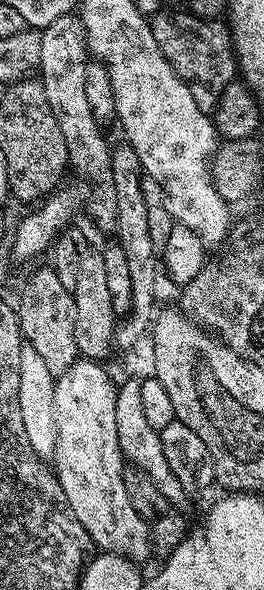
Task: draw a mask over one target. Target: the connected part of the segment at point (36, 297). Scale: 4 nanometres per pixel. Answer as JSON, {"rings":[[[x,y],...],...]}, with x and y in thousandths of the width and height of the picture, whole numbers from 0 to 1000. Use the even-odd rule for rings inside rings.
{"rings":[[[163,451],[102,471],[68,515],[61,508],[61,527],[87,578],[114,583],[136,600],[152,600],[152,608],[182,619],[201,637],[239,637],[303,603],[280,564],[277,493],[227,480],[201,454]]]}

